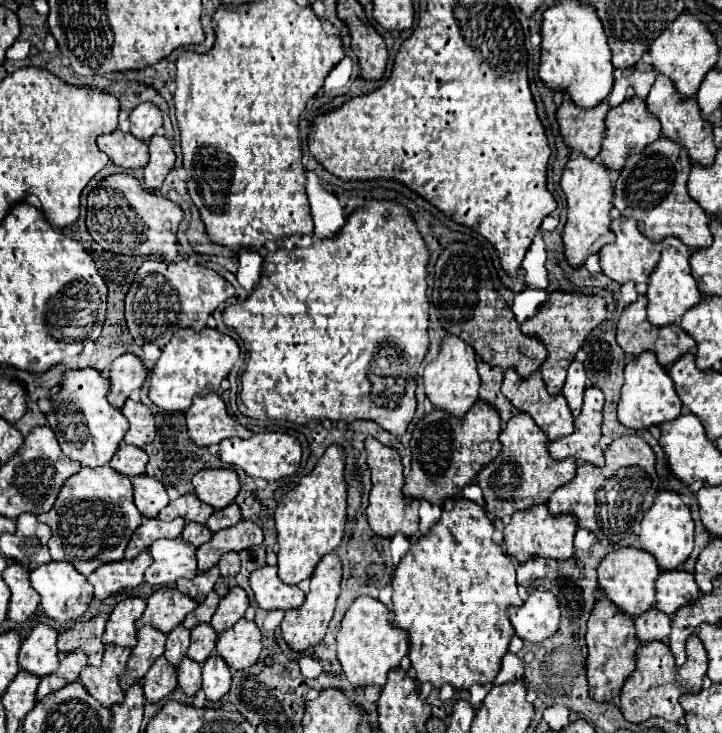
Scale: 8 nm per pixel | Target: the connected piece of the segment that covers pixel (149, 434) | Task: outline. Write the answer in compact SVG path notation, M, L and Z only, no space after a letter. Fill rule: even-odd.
M128 398L126 404L122 406L122 412L130 422L130 428L124 436L126 444L134 444L134 446L142 448L144 444L154 440L154 436L156 436L154 414L142 402L134 402Z

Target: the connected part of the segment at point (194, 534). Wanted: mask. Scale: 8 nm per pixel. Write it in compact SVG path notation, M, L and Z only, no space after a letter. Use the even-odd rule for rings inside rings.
M186 522L184 532L182 532L182 538L184 538L184 542L188 542L188 544L192 544L192 546L202 546L202 544L210 542L212 532L208 530L206 524L200 524L200 522Z

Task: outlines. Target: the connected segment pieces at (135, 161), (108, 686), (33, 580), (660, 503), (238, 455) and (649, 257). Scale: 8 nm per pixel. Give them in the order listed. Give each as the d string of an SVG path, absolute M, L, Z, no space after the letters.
M114 130L98 136L98 148L110 156L110 160L122 168L134 170L148 164L148 146L132 134Z
M106 646L104 658L100 666L88 664L80 672L80 682L90 690L90 694L106 708L124 700L124 692L120 688L120 672L124 670L124 662L128 660L130 650L122 646Z
M48 562L48 564L38 566L36 570L30 572L30 584L42 596L40 606L46 612L46 616L50 616L58 622L78 620L86 612L88 604L92 602L90 582L70 562Z
M662 490L656 494L654 504L644 512L644 518L640 522L640 534L638 534L638 546L642 550L648 550L654 554L660 570L678 568L686 562L686 558L692 552L692 540L694 540L694 520L690 514L690 508L682 502L682 496L674 490Z
M262 432L262 434L250 436L248 440L228 438L228 440L220 442L220 458L228 466L242 468L250 478L264 478L266 482L274 482L274 480L292 476L298 470L300 458L302 458L302 446L290 434L284 434L284 432Z
M632 218L612 220L612 230L616 234L616 240L612 244L606 244L600 250L600 268L602 268L602 272L618 284L624 284L628 280L634 280L636 284L648 282L650 272L656 268L656 264L660 260L660 252L656 250L656 244L638 230L636 220L632 220Z

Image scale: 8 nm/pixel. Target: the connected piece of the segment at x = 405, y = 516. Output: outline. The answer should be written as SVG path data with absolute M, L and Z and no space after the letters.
M376 438L364 440L366 452L368 452L368 466L372 472L372 492L370 492L370 506L366 510L370 528L384 538L392 538L396 532L402 532L404 536L412 536L418 532L418 500L416 498L404 498L402 486L404 486L404 468L400 462L400 454L380 444Z

